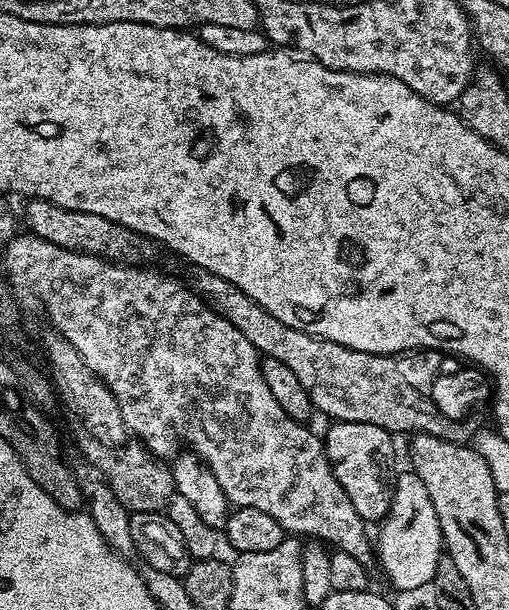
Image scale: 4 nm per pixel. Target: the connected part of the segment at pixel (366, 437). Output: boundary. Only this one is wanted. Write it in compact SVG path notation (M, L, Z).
M333 421L329 426L332 427L322 434L324 454L332 465L338 484L342 484L342 492L350 496L354 512L358 512L365 523L379 523L392 508L394 478L391 473L388 475L388 449L393 439L388 431L365 422Z

